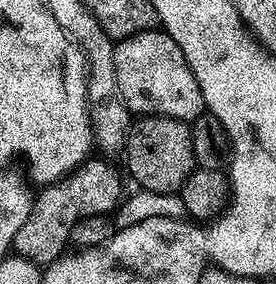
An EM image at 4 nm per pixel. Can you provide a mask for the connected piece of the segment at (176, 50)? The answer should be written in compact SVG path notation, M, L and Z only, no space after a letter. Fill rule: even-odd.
M160 28L144 30L138 34L132 34L130 38L120 39L114 45L115 56L115 80L119 84L119 92L127 107L137 116L156 116L158 118L180 118L192 120L198 118L205 110L203 92L199 92L199 84L175 40Z

